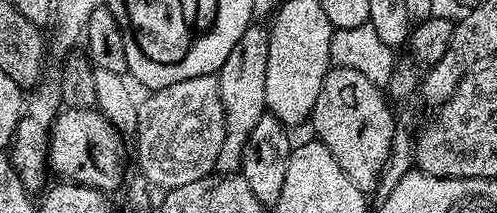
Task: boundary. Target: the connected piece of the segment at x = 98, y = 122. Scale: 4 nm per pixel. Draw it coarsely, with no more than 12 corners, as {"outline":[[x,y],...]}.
{"outline":[[97,108],[63,109],[49,169],[111,192],[127,177],[123,135]]}

